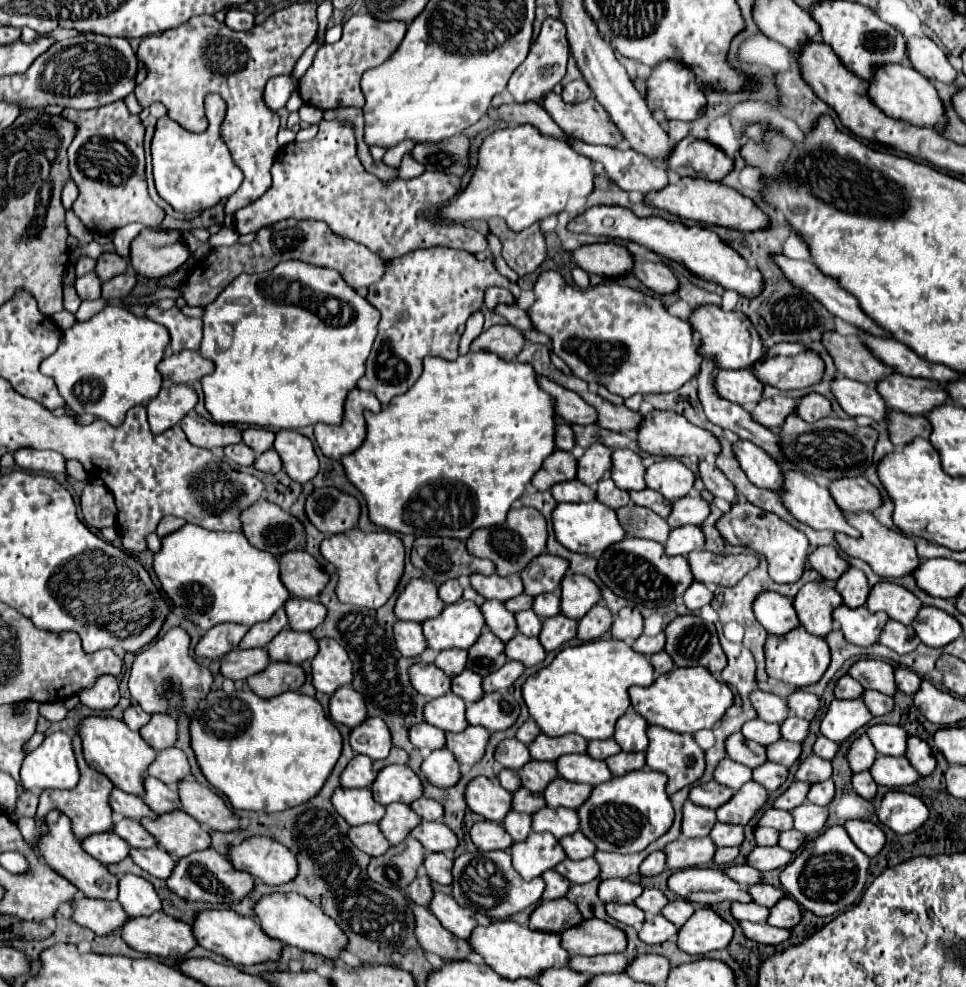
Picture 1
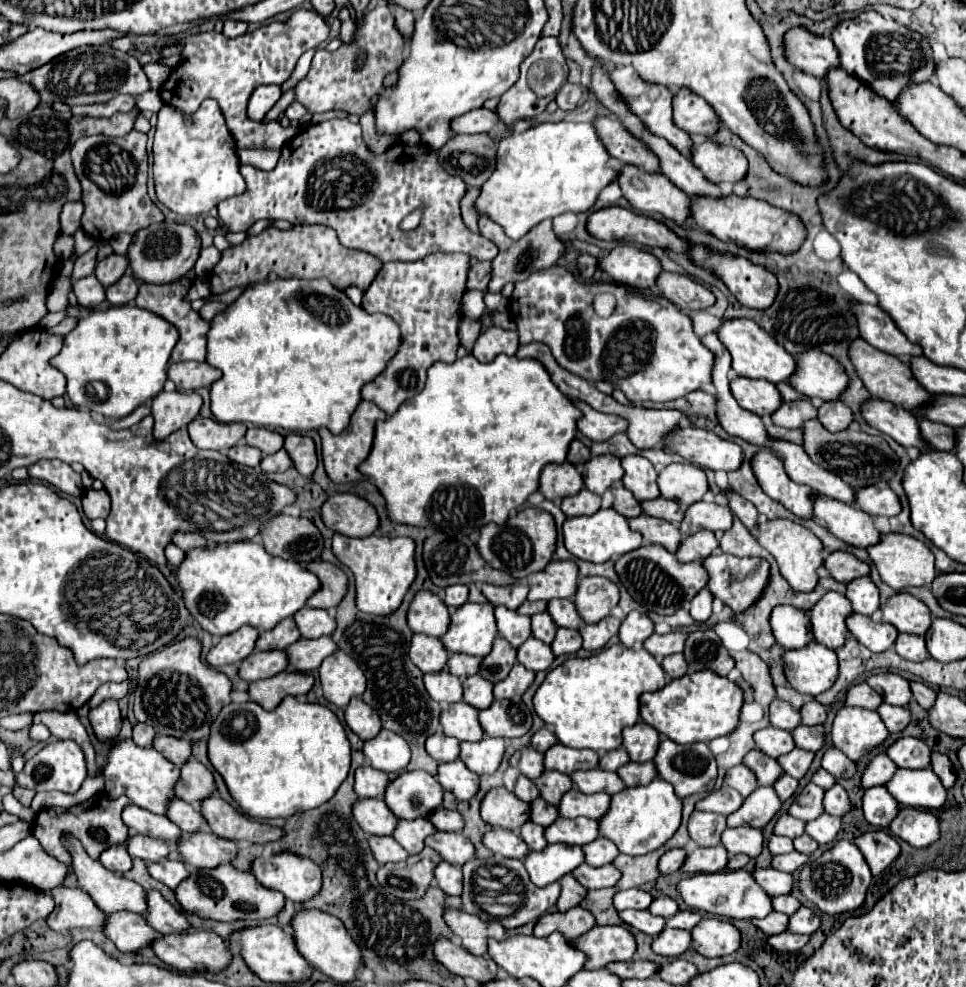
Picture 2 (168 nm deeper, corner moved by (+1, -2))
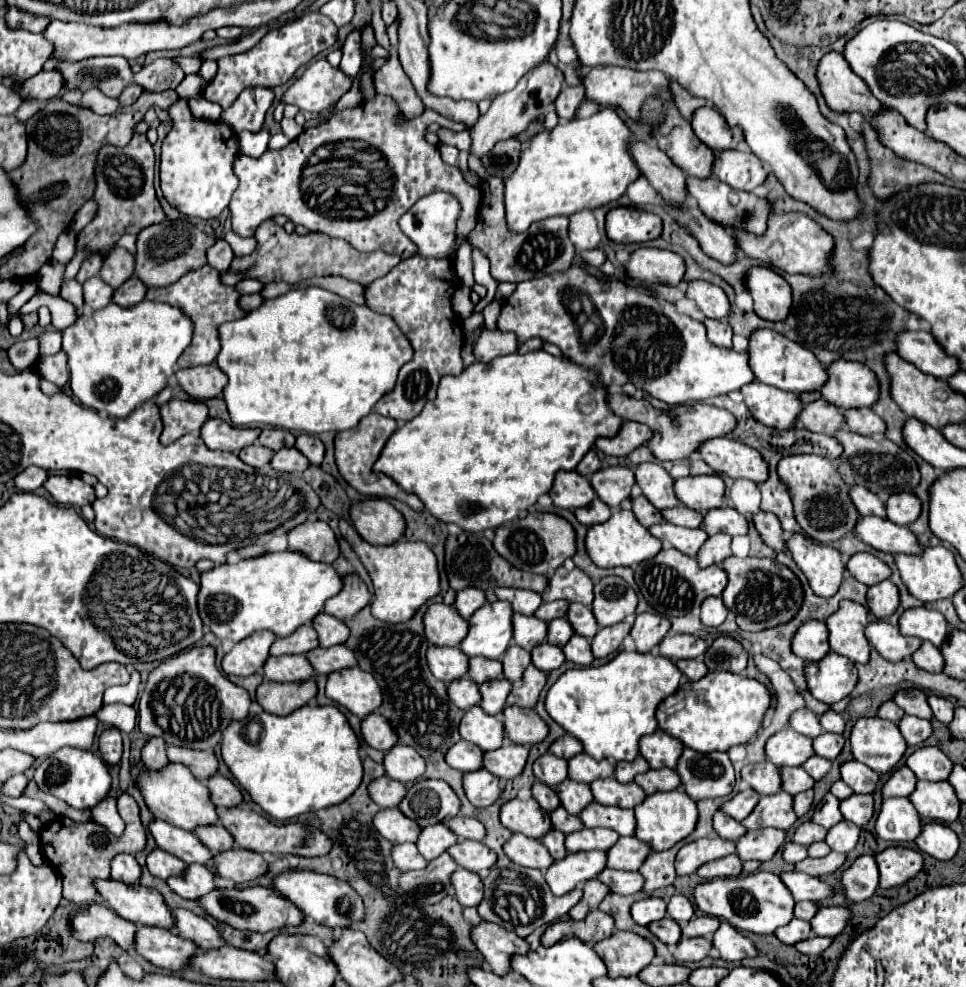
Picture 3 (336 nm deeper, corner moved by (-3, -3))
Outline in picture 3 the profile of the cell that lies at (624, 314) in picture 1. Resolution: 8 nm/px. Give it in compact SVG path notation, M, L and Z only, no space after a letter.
M570 267L564 273L552 273L532 281L522 281L502 303L496 327L500 331L516 333L518 343L524 343L530 337L550 341L558 345L560 351L574 363L594 367L606 387L634 383L638 389L664 403L704 401L730 391L740 391L744 385L754 381L754 373L748 365L748 353L736 353L734 349L712 345L706 339L704 325L688 315L678 313L670 301L660 301L652 295L652 291L644 287L630 287L614 277L594 277L580 267Z

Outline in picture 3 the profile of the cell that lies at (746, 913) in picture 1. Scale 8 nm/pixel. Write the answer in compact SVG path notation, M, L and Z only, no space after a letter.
M792 919L792 923L788 923L786 927L780 927L774 933L782 943L786 945L796 945L808 937L812 937L812 925L808 921L800 921L800 919Z

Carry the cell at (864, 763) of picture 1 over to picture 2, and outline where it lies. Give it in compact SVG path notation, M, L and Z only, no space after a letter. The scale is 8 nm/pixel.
M876 754L870 758L862 772L862 786L872 788L872 786L884 786L896 772L896 764L886 756L886 754Z

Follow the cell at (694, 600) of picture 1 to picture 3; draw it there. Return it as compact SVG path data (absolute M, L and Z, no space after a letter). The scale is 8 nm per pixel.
M712 597L712 599L706 599L702 603L702 615L700 617L702 617L702 623L706 627L718 627L718 625L722 625L724 619L726 619L726 615L728 615L728 609L722 603L720 597Z

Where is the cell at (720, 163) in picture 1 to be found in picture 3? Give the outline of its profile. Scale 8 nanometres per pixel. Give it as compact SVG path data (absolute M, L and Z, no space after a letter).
M736 149L716 153L712 173L738 191L754 191L768 177L768 171L756 155Z

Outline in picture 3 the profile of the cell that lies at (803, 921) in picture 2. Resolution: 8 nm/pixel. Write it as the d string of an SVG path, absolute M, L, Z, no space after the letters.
M820 907L816 917L810 921L812 931L818 937L836 937L852 921L852 913L846 907Z

